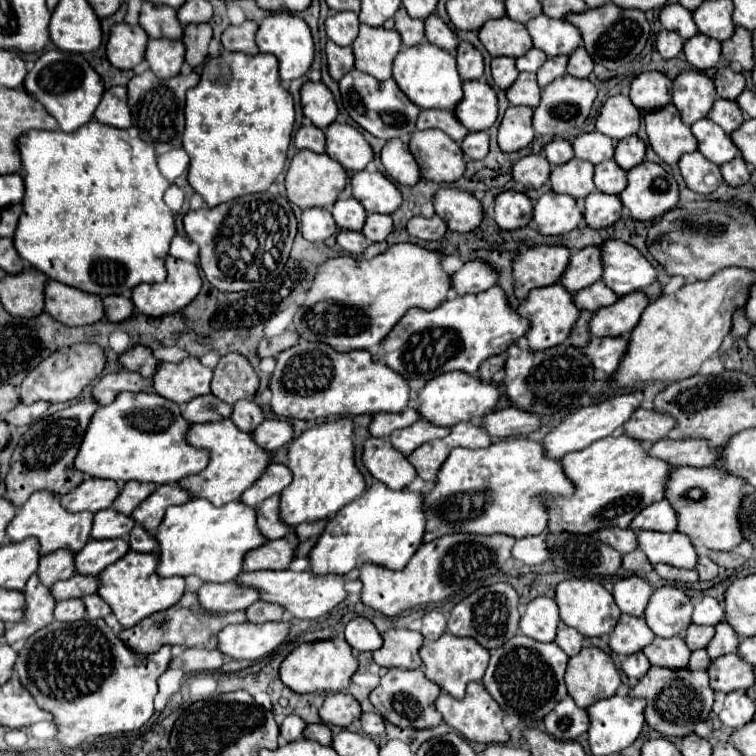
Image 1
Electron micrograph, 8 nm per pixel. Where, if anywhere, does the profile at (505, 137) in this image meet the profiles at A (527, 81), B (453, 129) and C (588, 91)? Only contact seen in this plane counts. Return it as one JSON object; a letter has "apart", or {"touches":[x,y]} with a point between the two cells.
{"A":{"touches":[523,105]},"B":"apart","C":{"touches":[532,124]}}

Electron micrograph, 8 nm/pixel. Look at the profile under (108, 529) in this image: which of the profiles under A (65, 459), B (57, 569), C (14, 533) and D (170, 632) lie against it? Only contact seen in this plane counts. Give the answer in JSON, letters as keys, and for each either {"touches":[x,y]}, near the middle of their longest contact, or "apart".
{"A":"apart","B":"apart","C":{"touches":[91,526]},"D":"apart"}

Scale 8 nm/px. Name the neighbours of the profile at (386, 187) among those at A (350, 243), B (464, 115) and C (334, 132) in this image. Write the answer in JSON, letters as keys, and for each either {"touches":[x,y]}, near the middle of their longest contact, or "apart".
{"A":"apart","B":"apart","C":{"touches":[360,171]}}

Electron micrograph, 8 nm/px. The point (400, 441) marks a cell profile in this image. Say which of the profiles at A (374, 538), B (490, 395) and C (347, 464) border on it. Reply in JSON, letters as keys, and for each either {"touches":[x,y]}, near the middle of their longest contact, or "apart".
{"A":"apart","B":{"touches":[434,423]},"C":"apart"}

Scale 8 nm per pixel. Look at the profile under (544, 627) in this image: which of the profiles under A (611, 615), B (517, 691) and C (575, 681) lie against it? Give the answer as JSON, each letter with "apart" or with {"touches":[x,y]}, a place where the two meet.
{"A":{"touches":[558,609]},"B":{"touches":[535,639]},"C":"apart"}

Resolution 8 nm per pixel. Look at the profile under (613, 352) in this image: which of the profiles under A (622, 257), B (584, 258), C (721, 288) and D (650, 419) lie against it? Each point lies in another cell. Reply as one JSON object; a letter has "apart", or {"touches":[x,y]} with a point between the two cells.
{"A":"apart","B":"apart","C":{"touches":[622,355]},"D":"apart"}

